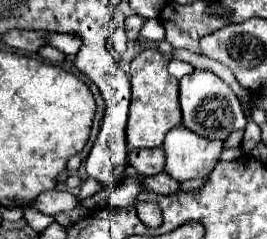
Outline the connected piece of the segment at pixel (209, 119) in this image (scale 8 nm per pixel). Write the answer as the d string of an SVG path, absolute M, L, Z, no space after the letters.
M194 69L190 75L180 79L180 105L182 105L182 125L202 137L226 139L232 131L246 127L246 117L242 105L234 91L212 71Z

